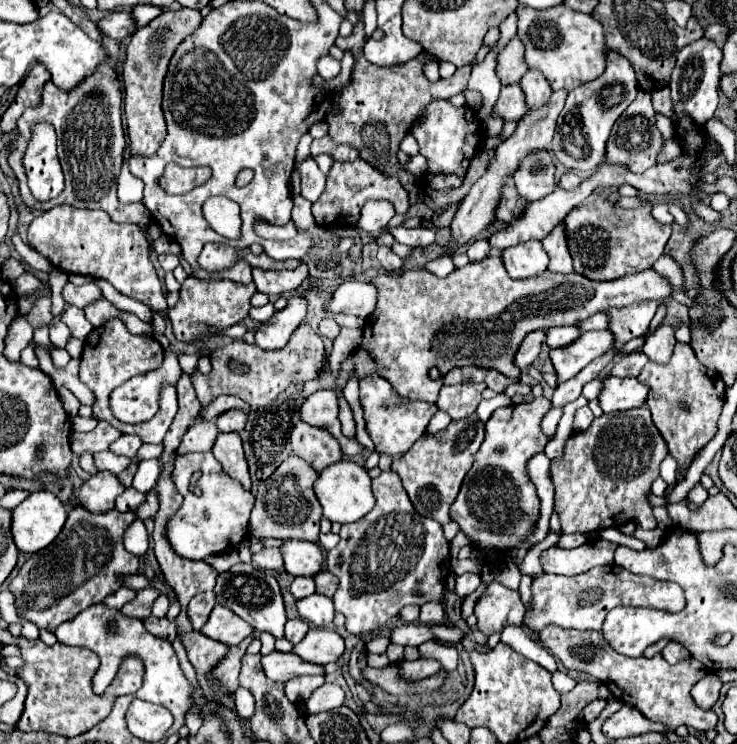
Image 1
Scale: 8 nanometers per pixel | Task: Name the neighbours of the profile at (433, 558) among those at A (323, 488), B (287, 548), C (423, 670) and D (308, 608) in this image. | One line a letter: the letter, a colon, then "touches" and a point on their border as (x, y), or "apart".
A: touches (370, 510)
B: touches (324, 559)
C: apart
D: touches (333, 604)

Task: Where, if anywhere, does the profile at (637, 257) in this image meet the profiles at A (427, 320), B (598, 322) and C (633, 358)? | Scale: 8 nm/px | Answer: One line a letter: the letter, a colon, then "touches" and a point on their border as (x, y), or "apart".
A: touches (611, 279)
B: apart
C: apart

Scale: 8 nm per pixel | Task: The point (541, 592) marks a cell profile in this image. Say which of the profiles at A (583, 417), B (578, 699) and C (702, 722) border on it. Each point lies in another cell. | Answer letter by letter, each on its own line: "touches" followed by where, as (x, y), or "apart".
A: apart
B: apart
C: touches (568, 628)

